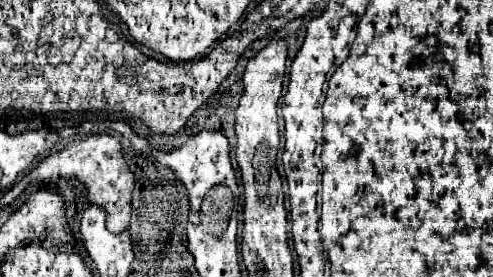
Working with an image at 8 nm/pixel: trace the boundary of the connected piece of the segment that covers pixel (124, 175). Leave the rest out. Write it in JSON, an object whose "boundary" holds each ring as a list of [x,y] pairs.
{"boundary":[[[91,135],[89,139],[71,143],[68,147],[60,150],[59,153],[51,154],[39,163],[45,167],[43,179],[50,176],[57,177],[77,177],[85,183],[89,191],[89,201],[101,205],[109,219],[107,219],[107,229],[117,233],[125,231],[129,227],[131,219],[131,195],[137,185],[137,177],[131,171],[129,163],[125,161],[123,147],[117,137],[113,135]]]}

